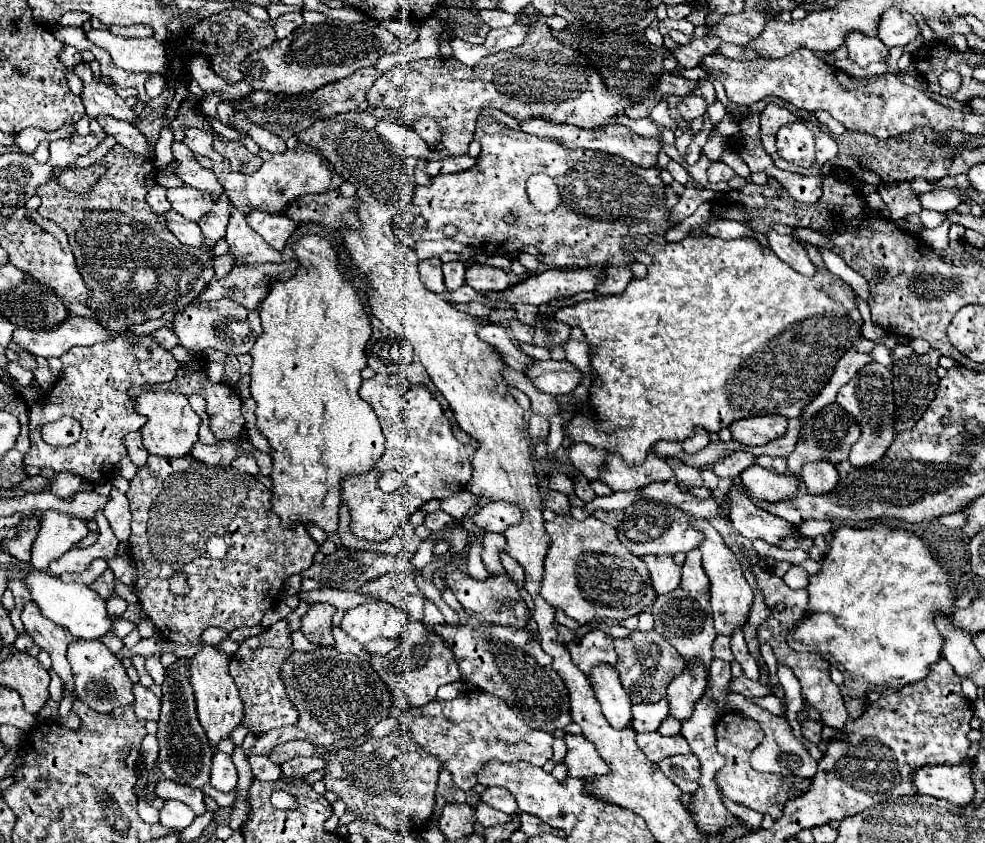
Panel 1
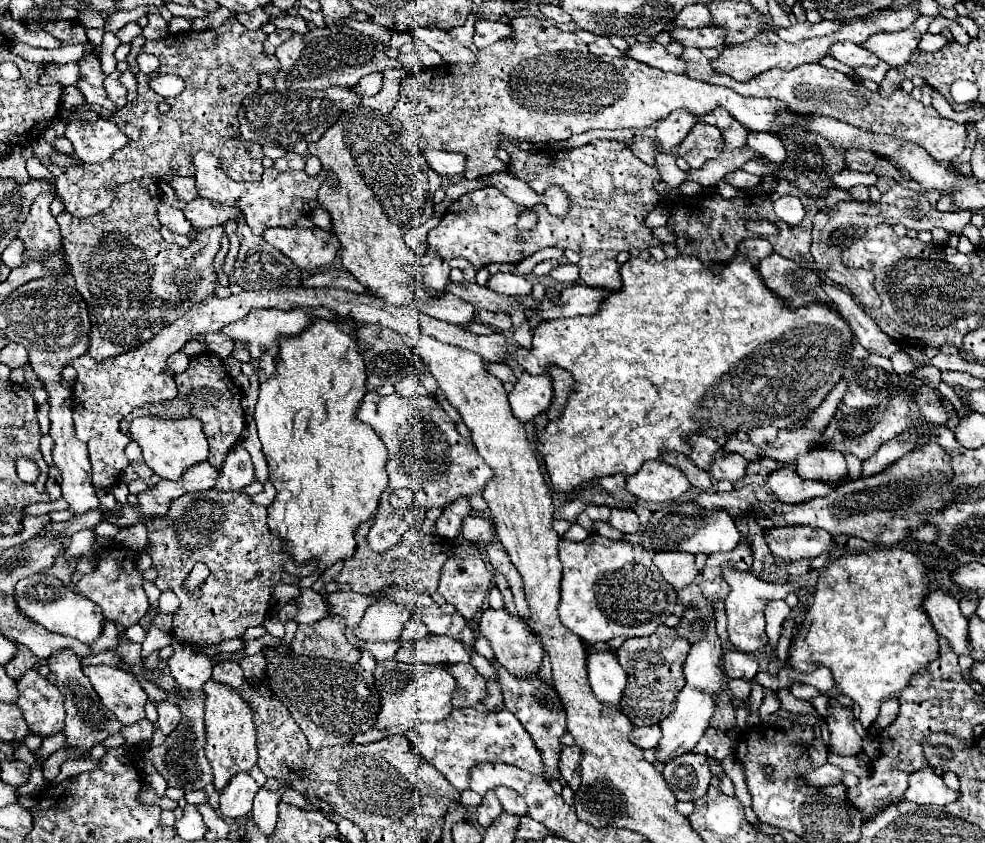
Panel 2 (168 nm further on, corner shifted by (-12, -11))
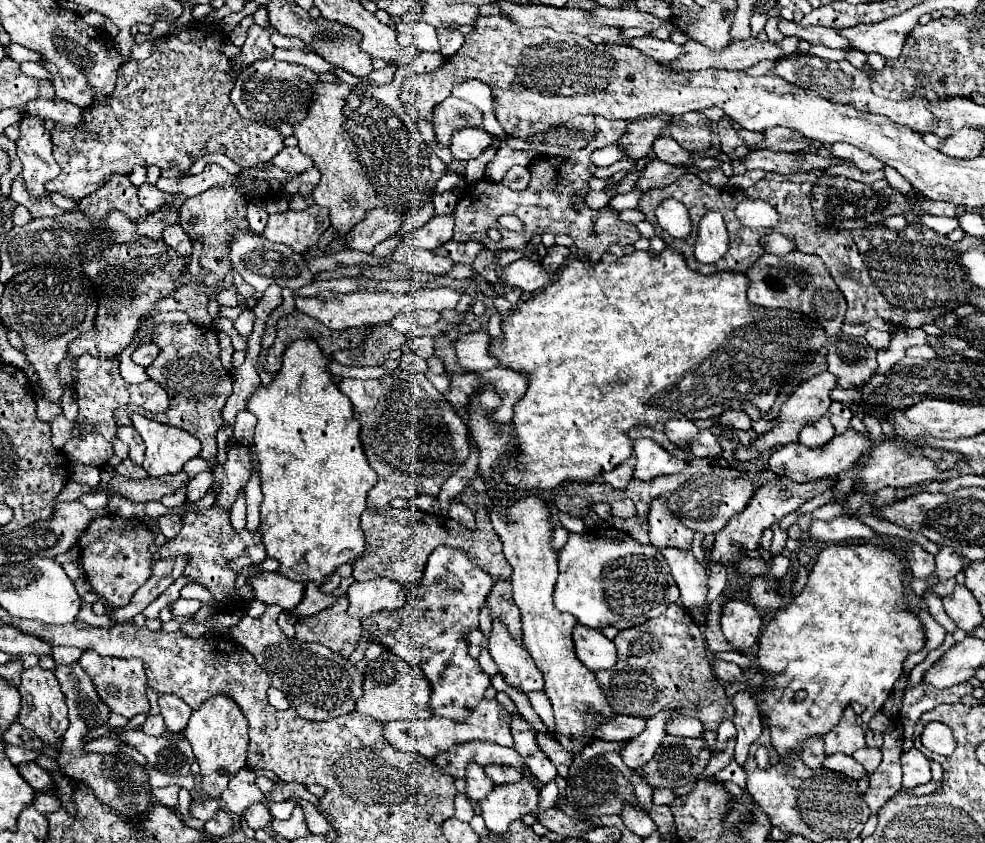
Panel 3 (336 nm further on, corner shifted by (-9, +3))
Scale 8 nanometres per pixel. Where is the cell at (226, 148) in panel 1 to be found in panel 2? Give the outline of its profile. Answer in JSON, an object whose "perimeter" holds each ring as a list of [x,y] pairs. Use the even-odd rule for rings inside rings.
{"perimeter":[[[236,16],[228,18],[222,26],[212,28],[212,30],[186,30],[186,32],[178,32],[178,34],[170,34],[166,38],[158,38],[158,40],[146,40],[144,36],[138,36],[132,40],[132,50],[128,54],[126,62],[129,70],[137,77],[138,96],[134,100],[134,104],[124,106],[122,110],[118,110],[112,120],[116,122],[116,126],[130,138],[130,142],[116,150],[116,154],[112,154],[112,158],[108,162],[102,164],[86,164],[80,162],[78,166],[70,166],[70,168],[62,168],[62,166],[52,166],[52,154],[58,152],[52,144],[48,144],[44,138],[38,138],[32,144],[34,156],[50,170],[50,174],[54,176],[54,186],[58,192],[60,202],[66,206],[66,210],[76,216],[76,218],[86,218],[86,216],[94,216],[98,212],[102,212],[106,208],[106,200],[112,200],[112,188],[124,182],[132,182],[144,176],[152,176],[152,178],[162,178],[164,174],[172,172],[176,176],[194,176],[196,168],[192,162],[192,156],[198,150],[206,150],[210,154],[214,154],[220,160],[222,170],[238,182],[258,182],[262,178],[262,146],[256,142],[248,142],[244,138],[240,138],[238,132],[238,118],[236,112],[242,106],[244,96],[252,94],[258,88],[258,76],[260,72],[278,72],[280,70],[280,62],[278,58],[264,58],[262,54],[262,44],[264,44],[266,34],[262,30],[246,30]],[[142,54],[154,54],[160,60],[160,66],[154,74],[142,74],[137,68],[136,58]],[[156,74],[174,74],[180,76],[184,80],[184,90],[180,96],[176,98],[162,98],[158,94],[154,94],[148,88],[148,82],[156,76]],[[166,102],[170,106],[168,112],[160,112],[158,104]]]}

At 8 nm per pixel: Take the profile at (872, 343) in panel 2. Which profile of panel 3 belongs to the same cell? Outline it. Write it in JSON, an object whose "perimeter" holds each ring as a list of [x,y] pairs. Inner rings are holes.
{"perimeter":[[[869,328],[867,334],[865,334],[865,340],[867,340],[869,346],[873,346],[873,348],[887,348],[889,342],[891,342],[891,334],[889,334],[889,332],[883,332],[883,330]]]}

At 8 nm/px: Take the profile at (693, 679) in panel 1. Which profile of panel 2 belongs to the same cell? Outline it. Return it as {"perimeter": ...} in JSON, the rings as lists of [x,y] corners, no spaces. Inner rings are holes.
{"perimeter":[[[696,582],[684,586],[678,592],[678,598],[680,598],[684,608],[696,608],[698,610],[698,618],[696,620],[704,622],[704,634],[702,634],[702,638],[698,642],[694,642],[690,646],[688,658],[684,662],[686,686],[678,694],[676,710],[668,718],[664,718],[664,722],[660,722],[662,738],[660,738],[658,746],[656,746],[656,762],[660,762],[660,764],[668,762],[674,756],[690,752],[698,744],[698,740],[702,738],[702,734],[708,728],[708,722],[710,722],[710,718],[712,718],[712,714],[716,710],[714,694],[722,688],[722,680],[724,680],[724,674],[722,674],[722,668],[720,668],[724,650],[722,650],[720,638],[716,634],[716,620],[714,620],[714,610],[712,610],[710,602],[700,594],[700,588],[698,588]]]}

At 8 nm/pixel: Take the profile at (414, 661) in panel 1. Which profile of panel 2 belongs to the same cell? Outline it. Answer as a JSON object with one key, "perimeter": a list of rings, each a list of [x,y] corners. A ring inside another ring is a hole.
{"perimeter":[[[396,660],[378,662],[374,670],[374,686],[380,694],[380,712],[374,726],[368,732],[358,734],[358,744],[376,742],[392,734],[406,734],[418,722],[440,722],[452,712],[450,700],[456,682],[452,682],[444,664],[404,664]]]}

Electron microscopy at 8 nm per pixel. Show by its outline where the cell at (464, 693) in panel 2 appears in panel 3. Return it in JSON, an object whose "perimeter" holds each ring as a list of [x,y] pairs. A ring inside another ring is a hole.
{"perimeter":[[[439,546],[431,552],[427,566],[425,566],[425,580],[427,582],[419,584],[417,598],[409,598],[403,608],[389,610],[389,612],[375,612],[369,618],[363,618],[361,620],[363,630],[365,630],[363,638],[369,632],[371,640],[385,644],[395,656],[399,656],[423,670],[423,674],[427,676],[427,680],[433,686],[429,704],[431,704],[435,716],[445,716],[451,720],[465,720],[471,714],[471,710],[479,704],[479,700],[483,698],[483,692],[491,686],[491,678],[481,670],[479,662],[475,658],[471,658],[467,652],[465,634],[471,628],[479,628],[481,604],[489,596],[491,586],[495,582],[489,574],[485,574],[485,570],[481,570],[477,564],[473,564],[465,552],[455,552],[455,548],[445,548],[445,546]]]}

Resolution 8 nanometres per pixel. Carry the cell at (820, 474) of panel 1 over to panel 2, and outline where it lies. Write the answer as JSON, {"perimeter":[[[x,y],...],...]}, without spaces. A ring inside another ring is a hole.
{"perimeter":[[[816,446],[804,454],[798,454],[796,472],[802,478],[836,482],[836,478],[846,474],[846,460],[840,450]]]}

